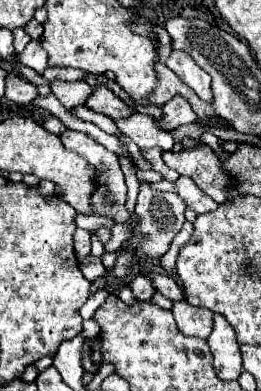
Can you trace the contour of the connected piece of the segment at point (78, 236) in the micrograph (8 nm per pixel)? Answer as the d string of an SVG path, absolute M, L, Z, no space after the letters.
M82 229L74 231L74 249L80 261L90 255L90 233L88 231L82 231Z

